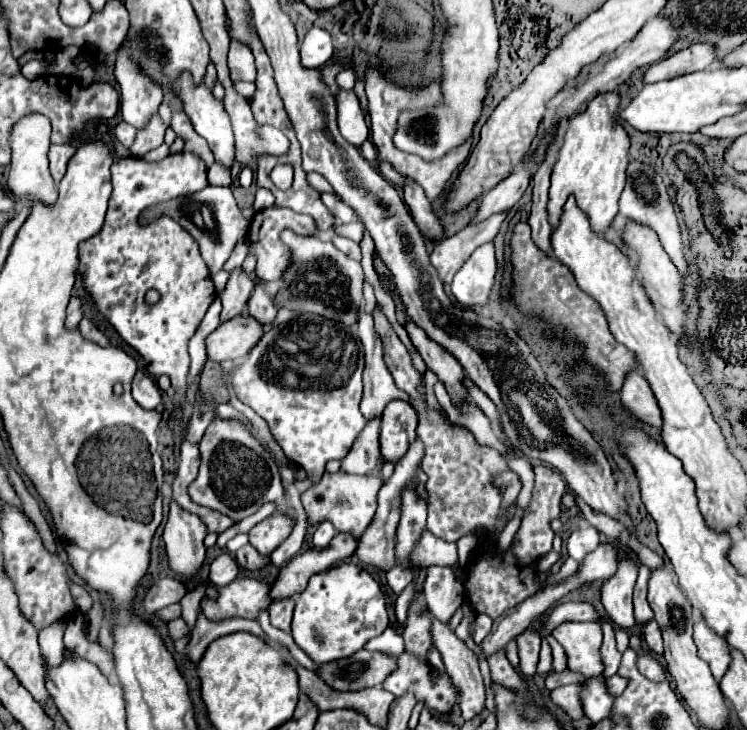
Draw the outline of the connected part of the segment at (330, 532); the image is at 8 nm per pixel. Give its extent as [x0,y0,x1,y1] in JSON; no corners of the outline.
[313,522,337,548]

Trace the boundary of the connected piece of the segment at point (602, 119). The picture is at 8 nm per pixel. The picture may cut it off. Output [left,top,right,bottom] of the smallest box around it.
[547,92,629,234]

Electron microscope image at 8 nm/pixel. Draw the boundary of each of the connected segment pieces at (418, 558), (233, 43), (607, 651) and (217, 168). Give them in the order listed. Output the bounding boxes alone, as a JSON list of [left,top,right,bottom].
[[411,530,457,568],[228,40,257,82],[601,618,621,678],[207,164,231,186]]

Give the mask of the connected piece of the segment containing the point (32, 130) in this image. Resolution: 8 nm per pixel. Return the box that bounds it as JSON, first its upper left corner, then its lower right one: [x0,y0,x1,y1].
[9,114,57,204]

